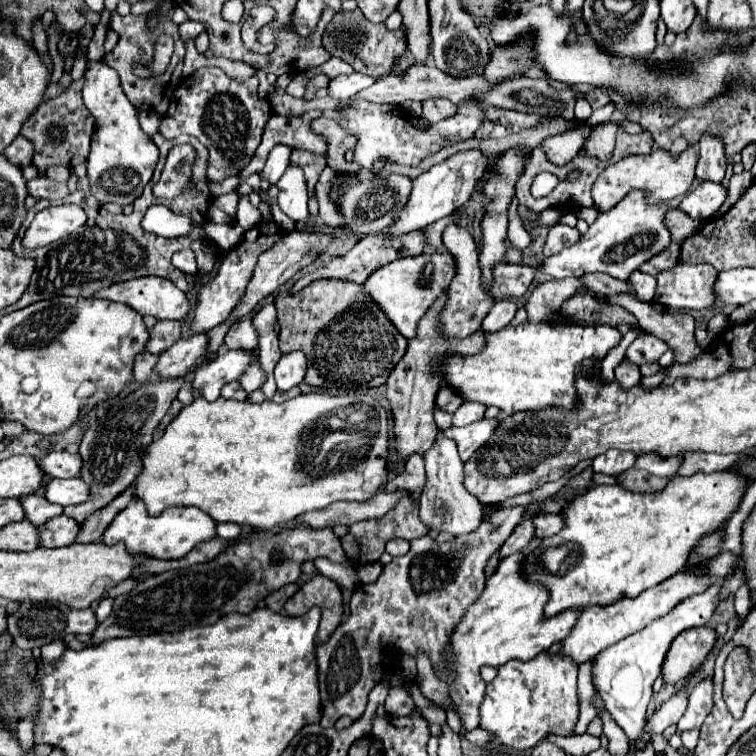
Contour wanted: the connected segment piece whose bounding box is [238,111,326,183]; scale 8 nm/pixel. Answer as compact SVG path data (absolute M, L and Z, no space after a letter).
M310 111L310 113L298 115L298 117L272 115L264 127L262 143L258 145L252 161L238 173L240 183L244 183L246 177L250 177L252 173L256 173L256 171L260 173L264 169L266 157L276 143L284 143L292 149L310 149L310 151L326 153L324 139L320 139L318 135L312 135L312 131L308 131L308 119L314 119L316 115L320 115L320 111Z

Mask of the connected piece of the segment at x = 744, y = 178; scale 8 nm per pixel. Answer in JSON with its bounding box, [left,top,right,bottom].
[724,171,752,211]

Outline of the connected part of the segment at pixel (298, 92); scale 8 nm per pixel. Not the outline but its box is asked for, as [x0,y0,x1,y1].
[286,75,310,97]

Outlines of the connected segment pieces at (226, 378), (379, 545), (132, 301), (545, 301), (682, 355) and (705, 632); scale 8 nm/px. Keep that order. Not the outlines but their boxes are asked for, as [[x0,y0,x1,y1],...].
[[192,349,258,401],[342,497,428,565],[94,277,190,321],[524,277,584,323],[610,293,702,363],[664,625,716,683]]

